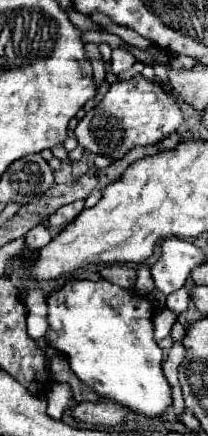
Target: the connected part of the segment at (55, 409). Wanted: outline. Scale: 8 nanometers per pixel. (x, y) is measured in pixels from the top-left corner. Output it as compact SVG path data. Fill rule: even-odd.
M54 382L52 390L48 392L48 414L52 414L52 418L62 418L64 410L70 404L72 398L72 388L70 384L62 384L62 382Z

